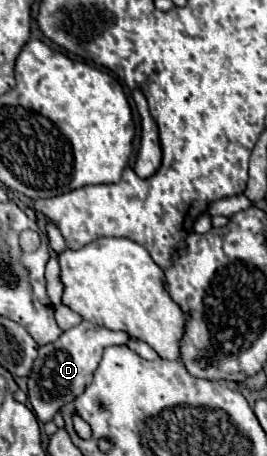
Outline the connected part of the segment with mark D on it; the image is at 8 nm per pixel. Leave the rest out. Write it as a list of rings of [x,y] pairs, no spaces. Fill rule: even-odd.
[[[82,321],[80,325],[64,331],[58,341],[42,345],[40,355],[34,361],[32,375],[28,375],[28,401],[40,423],[52,421],[52,417],[70,401],[74,401],[86,385],[92,381],[92,375],[100,363],[102,351],[110,345],[126,345],[128,335],[122,331],[110,331],[106,327]]]

